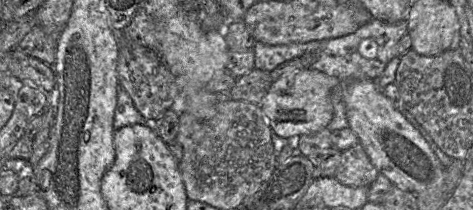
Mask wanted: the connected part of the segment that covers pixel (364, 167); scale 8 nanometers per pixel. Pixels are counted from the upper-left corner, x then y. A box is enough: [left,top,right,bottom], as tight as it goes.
[335,143,379,187]

